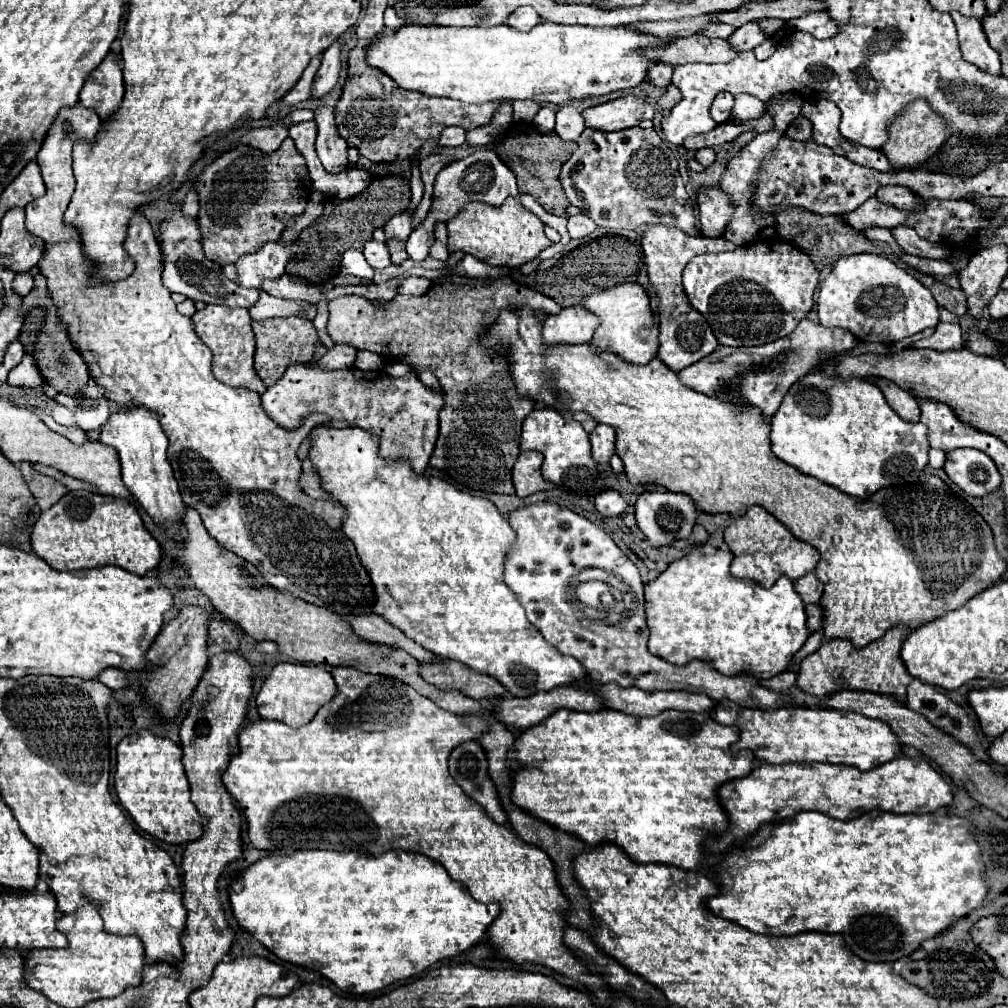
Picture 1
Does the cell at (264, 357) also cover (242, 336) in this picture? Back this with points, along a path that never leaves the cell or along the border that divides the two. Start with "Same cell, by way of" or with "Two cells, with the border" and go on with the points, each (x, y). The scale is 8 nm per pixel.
Two cells, with the border (253, 321), (252, 329), (255, 335), (254, 369), (256, 370), (257, 376), (264, 382), (264, 385), (267, 388)

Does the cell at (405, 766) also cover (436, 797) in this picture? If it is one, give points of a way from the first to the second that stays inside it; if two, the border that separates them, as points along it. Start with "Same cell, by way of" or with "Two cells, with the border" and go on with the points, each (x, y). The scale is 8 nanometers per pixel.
Same cell, by way of (412, 777), (426, 778), (436, 793)

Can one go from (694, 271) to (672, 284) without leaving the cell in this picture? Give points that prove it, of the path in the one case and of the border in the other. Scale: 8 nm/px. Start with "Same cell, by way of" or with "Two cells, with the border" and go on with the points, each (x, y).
Two cells, with the border (710, 326), (706, 318), (697, 309), (692, 307), (684, 291), (682, 285), (684, 267), (696, 255), (721, 253), (722, 251), (737, 249), (737, 246)

